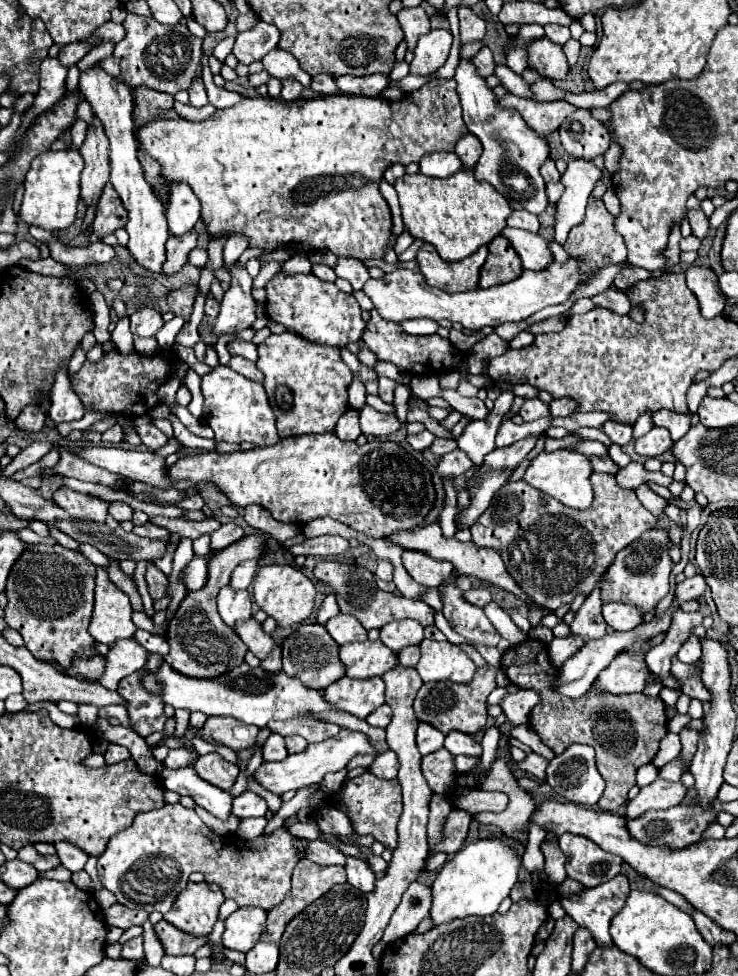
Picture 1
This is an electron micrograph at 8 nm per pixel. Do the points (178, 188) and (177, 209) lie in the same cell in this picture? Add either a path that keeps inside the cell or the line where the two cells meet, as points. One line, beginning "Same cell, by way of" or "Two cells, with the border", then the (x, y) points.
Same cell, by way of (177, 199)

